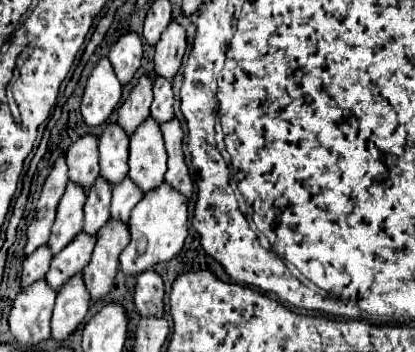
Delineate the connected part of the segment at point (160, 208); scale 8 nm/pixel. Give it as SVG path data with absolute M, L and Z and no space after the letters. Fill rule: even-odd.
M167 183L143 195L143 199L131 211L131 221L129 221L131 243L125 247L125 251L119 257L119 269L123 271L125 277L137 277L143 271L153 269L157 263L173 259L183 249L183 243L187 239L187 221L189 221L187 207L189 207L187 199L181 193L173 191ZM141 239L145 241L143 251L139 251Z

